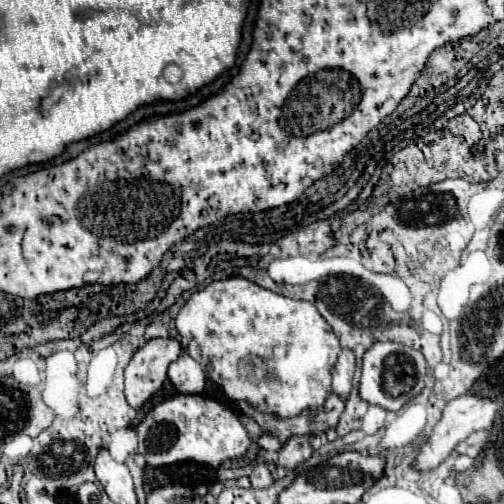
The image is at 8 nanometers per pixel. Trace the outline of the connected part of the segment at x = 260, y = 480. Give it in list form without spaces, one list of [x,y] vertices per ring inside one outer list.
[[[256,464],[254,472],[250,474],[250,482],[252,482],[252,488],[268,488],[268,486],[272,486],[270,468],[266,464]]]

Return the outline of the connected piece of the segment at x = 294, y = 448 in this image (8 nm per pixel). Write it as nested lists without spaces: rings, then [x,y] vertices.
[[[296,436],[282,446],[278,464],[286,470],[296,470],[296,466],[306,462],[310,456],[312,456],[312,448],[308,444],[308,436]]]

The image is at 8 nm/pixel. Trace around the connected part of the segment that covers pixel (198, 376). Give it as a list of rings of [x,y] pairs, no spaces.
[[[182,354],[174,364],[168,368],[168,378],[176,386],[180,394],[202,394],[206,376],[202,366],[192,360],[188,354]]]

